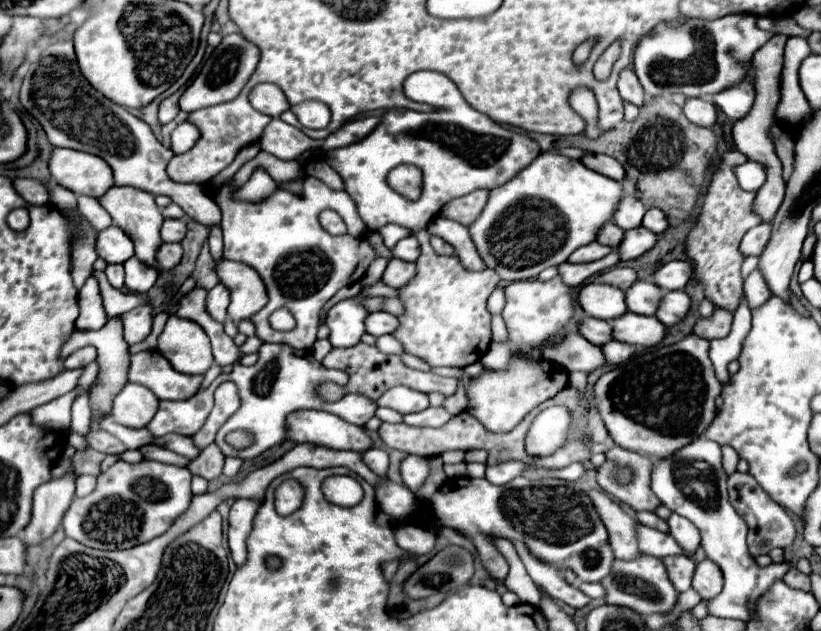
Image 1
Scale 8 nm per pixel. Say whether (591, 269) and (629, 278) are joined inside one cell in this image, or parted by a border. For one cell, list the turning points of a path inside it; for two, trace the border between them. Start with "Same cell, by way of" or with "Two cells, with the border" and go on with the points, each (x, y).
Two cells, with the border (592, 280), (593, 277), (596, 277), (598, 274), (601, 274), (606, 270), (612, 269), (614, 266), (617, 266), (622, 263)

